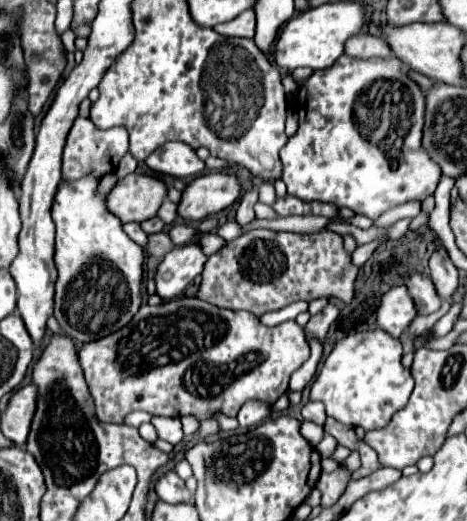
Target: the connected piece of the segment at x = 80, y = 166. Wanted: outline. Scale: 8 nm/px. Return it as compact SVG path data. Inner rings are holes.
M78 115L70 133L68 141L64 147L64 157L62 157L62 177L64 179L78 179L86 173L94 175L106 175L116 171L118 161L128 153L128 133L123 126L113 127L100 131L89 118Z

